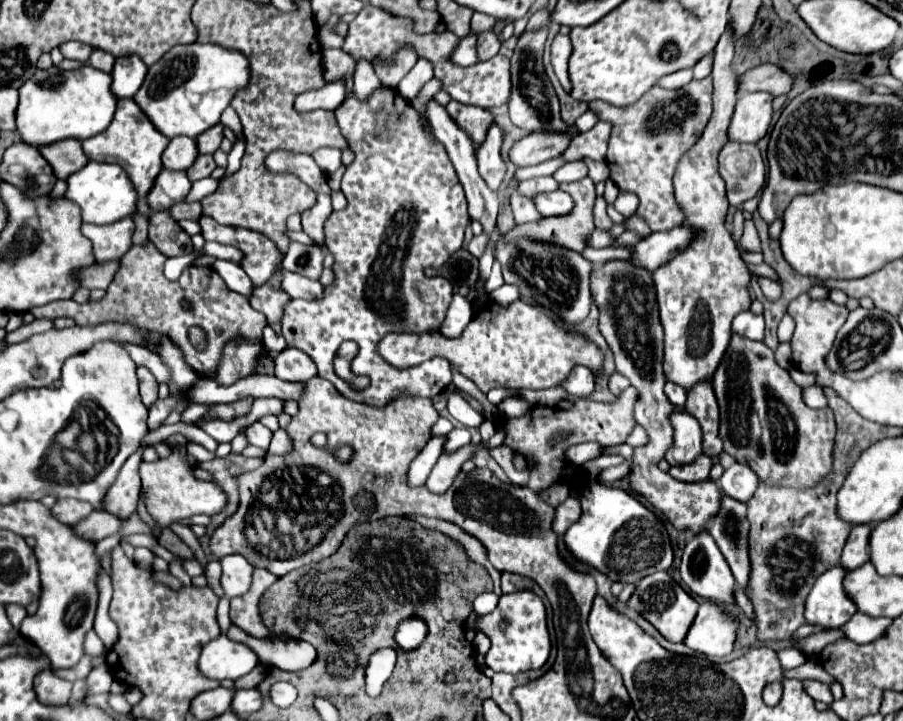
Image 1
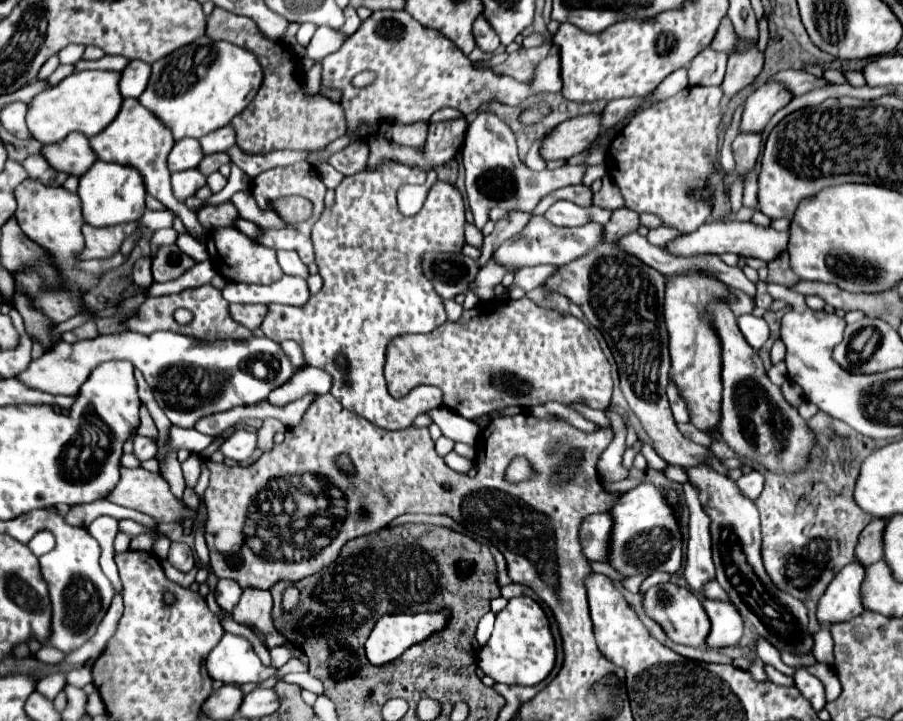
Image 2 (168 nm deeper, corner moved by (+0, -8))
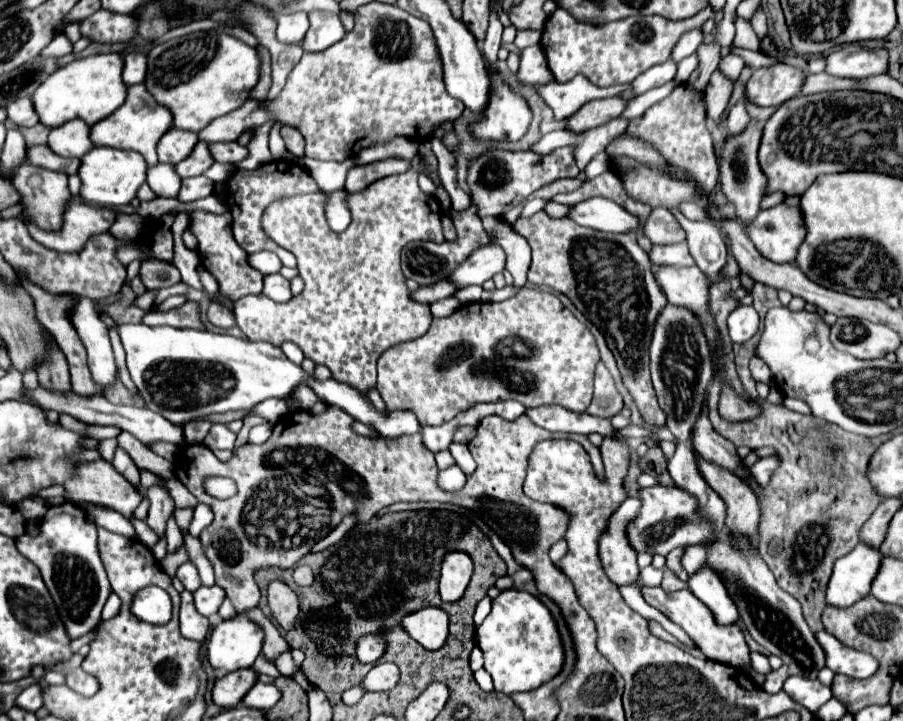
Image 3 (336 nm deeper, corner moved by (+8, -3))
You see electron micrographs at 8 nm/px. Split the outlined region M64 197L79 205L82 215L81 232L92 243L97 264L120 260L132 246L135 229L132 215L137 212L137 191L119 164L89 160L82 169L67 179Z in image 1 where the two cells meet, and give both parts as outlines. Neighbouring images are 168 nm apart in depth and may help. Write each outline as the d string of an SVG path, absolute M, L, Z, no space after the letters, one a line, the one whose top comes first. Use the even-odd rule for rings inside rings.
M89 160L82 169L68 177L67 183L64 197L79 205L84 223L110 225L137 212L137 191L119 164Z
M132 217L105 226L84 222L81 224L81 232L92 243L92 253L97 264L122 259L132 246L134 229Z

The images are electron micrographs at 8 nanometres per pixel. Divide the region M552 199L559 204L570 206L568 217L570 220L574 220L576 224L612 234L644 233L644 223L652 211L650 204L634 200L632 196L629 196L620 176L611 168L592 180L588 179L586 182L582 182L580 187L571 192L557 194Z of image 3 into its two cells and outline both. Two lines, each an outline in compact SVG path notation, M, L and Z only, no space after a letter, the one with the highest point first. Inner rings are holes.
M611 168L592 180L588 179L586 182L582 182L580 187L573 189L571 192L557 194L552 199L554 202L567 204L567 206L571 207L574 204L596 197L614 200L631 214L640 217L642 223L646 223L647 217L652 211L650 204L634 200L632 196L629 196L628 192L625 191L620 176Z
M603 197L589 198L570 207L570 220L576 224L612 234L644 233L640 217L631 214L614 200Z

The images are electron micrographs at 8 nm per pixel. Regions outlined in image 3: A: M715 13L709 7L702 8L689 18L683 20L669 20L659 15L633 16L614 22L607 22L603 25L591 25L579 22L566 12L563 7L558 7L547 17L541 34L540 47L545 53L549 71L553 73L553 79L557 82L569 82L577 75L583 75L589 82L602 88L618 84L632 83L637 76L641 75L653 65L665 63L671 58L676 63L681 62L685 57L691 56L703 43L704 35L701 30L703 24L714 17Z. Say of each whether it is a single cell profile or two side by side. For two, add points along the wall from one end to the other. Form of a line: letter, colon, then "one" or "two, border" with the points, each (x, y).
A: two, border (700, 28), (696, 27), (687, 30), (672, 47), (670, 57)

